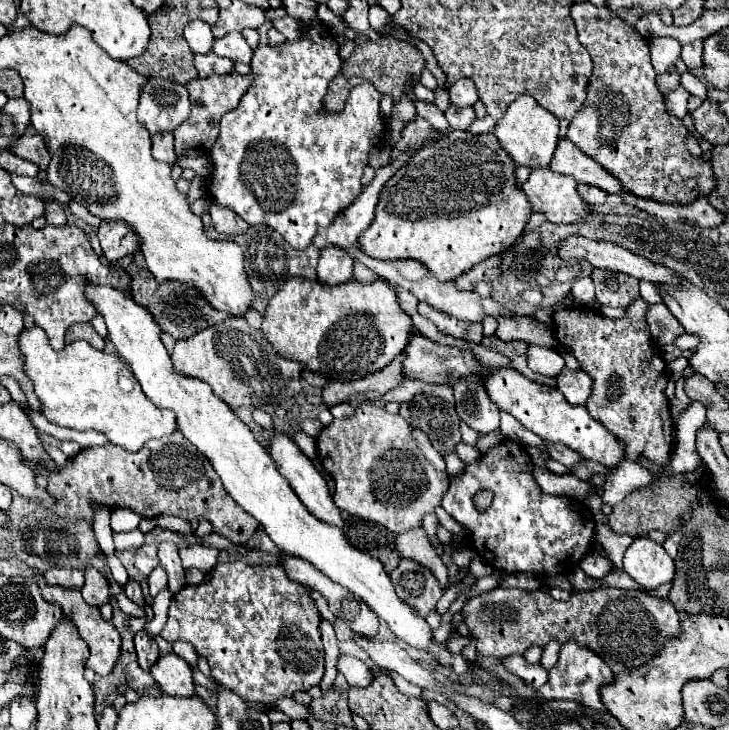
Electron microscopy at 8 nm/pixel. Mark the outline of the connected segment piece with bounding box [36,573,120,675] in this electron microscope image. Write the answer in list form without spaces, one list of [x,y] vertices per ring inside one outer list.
[[[36,573],[36,583],[38,583],[40,591],[42,591],[42,597],[44,597],[48,603],[58,603],[58,605],[62,607],[66,619],[76,625],[78,635],[88,643],[90,655],[88,655],[88,659],[86,659],[84,665],[86,665],[88,669],[92,669],[94,673],[98,673],[98,675],[108,675],[108,673],[114,669],[114,663],[116,663],[116,659],[118,659],[118,655],[120,655],[120,635],[118,635],[118,631],[112,627],[112,623],[104,621],[104,619],[100,617],[98,607],[90,607],[90,605],[82,599],[82,595],[80,595],[78,589],[62,589],[62,587],[56,589],[56,587],[50,587],[50,585],[46,583],[46,579],[42,579],[42,575],[38,575],[38,573]]]

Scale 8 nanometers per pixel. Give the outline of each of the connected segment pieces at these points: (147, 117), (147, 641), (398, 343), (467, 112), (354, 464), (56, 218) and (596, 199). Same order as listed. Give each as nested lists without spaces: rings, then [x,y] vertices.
[[[150,77],[142,87],[138,121],[150,133],[172,133],[190,115],[190,99],[184,85],[162,77]]]
[[[138,631],[136,633],[136,653],[138,653],[140,667],[146,673],[150,673],[150,667],[156,663],[156,659],[160,657],[160,653],[158,653],[156,641],[150,635],[146,635],[144,631]]]
[[[294,277],[286,281],[284,287],[268,301],[260,331],[280,357],[298,361],[306,371],[318,373],[328,381],[354,381],[374,371],[380,371],[390,361],[394,361],[406,345],[410,327],[412,319],[400,311],[394,289],[388,287],[386,281],[374,281],[370,285],[364,285],[352,279],[338,287],[330,287],[322,285],[320,281]]]
[[[450,105],[448,111],[446,111],[446,119],[448,119],[448,123],[450,123],[452,129],[468,129],[470,123],[476,119],[476,115],[474,115],[472,107]]]
[[[374,403],[356,407],[354,417],[334,419],[316,441],[320,459],[336,483],[334,503],[366,521],[374,521],[392,533],[404,533],[422,525],[422,517],[440,503],[446,487],[446,463],[430,439],[412,429],[400,415],[390,415]]]
[[[46,201],[46,211],[44,211],[44,215],[42,217],[38,217],[38,219],[34,219],[34,227],[36,229],[40,229],[40,227],[46,227],[46,225],[56,225],[56,227],[60,227],[60,225],[64,225],[66,223],[66,213],[64,213],[64,207],[60,205],[60,203],[56,203],[56,201]]]
[[[578,185],[578,193],[580,197],[584,197],[586,201],[598,205],[598,203],[604,203],[606,201],[606,193],[600,189],[600,187],[590,187],[590,185]]]

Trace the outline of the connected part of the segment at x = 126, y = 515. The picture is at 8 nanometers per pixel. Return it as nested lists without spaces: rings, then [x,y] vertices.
[[[114,509],[112,517],[110,517],[110,527],[114,533],[120,531],[132,531],[138,527],[140,523],[140,515],[136,515],[134,511],[126,511],[126,509]]]

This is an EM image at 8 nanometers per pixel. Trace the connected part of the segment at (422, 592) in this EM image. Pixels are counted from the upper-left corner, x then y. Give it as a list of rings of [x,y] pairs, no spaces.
[[[402,559],[400,565],[390,573],[390,579],[396,595],[420,617],[432,613],[438,599],[442,597],[442,589],[436,577],[412,559]]]

